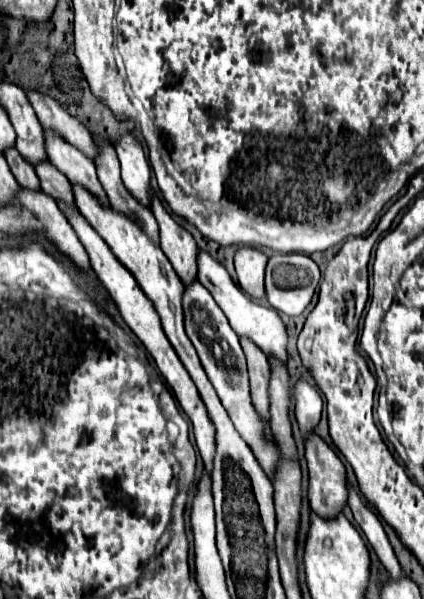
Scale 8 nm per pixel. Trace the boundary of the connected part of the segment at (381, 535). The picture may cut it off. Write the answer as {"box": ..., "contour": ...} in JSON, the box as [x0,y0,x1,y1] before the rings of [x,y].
{"box":[348,488,402,580],"contour":[[[352,488],[350,490],[350,498],[348,498],[348,506],[352,508],[352,514],[354,514],[354,520],[358,522],[358,526],[362,528],[362,532],[366,534],[368,542],[372,544],[374,552],[378,554],[382,566],[386,568],[386,572],[398,580],[402,576],[402,568],[398,564],[398,558],[394,556],[394,550],[386,538],[386,532],[378,520],[378,516],[368,508],[366,502],[362,502],[360,494],[356,494]]]}

